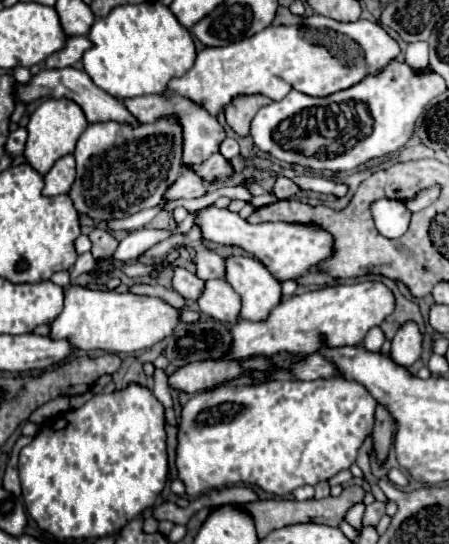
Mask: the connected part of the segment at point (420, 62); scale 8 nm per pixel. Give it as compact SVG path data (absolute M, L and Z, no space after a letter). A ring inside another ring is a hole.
M413 42L413 44L409 44L407 46L407 52L405 52L405 62L411 64L411 68L425 70L429 66L427 42Z

